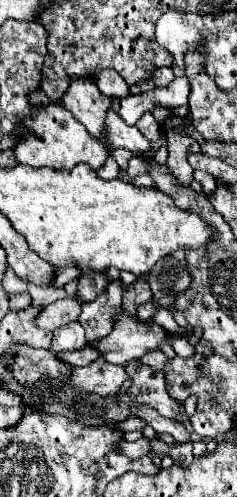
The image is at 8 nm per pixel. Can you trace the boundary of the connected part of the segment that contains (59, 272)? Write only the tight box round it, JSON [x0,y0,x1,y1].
[52,269,76,287]

